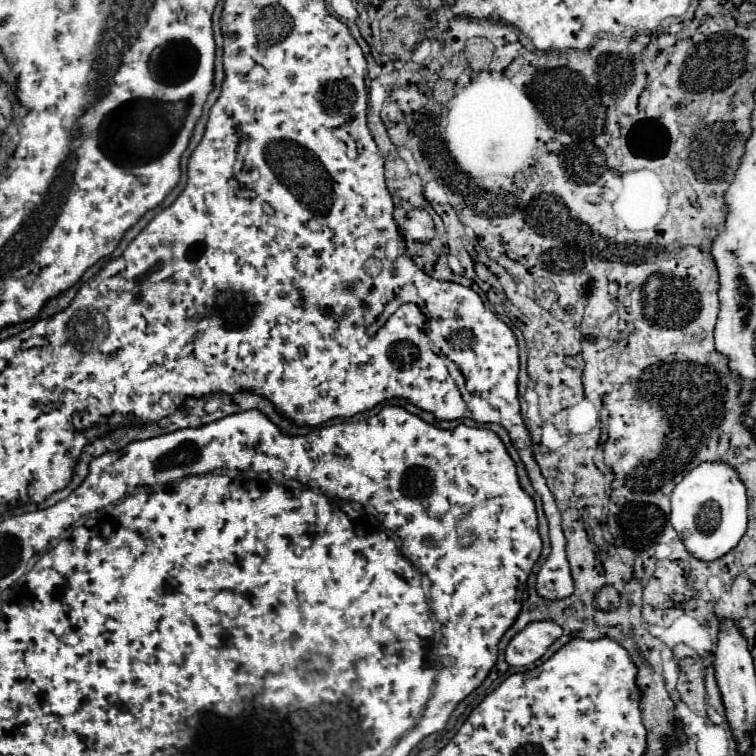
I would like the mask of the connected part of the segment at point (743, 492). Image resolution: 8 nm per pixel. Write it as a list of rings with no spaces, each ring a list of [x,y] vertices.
[[[703,461],[671,493],[671,523],[687,551],[703,561],[715,561],[731,551],[747,531],[747,487],[739,471],[725,461]]]

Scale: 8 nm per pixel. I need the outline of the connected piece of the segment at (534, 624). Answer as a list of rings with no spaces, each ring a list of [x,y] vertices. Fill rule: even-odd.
[[[551,619],[531,621],[509,641],[505,649],[505,661],[509,665],[531,665],[541,659],[549,645],[562,634],[563,629]]]

